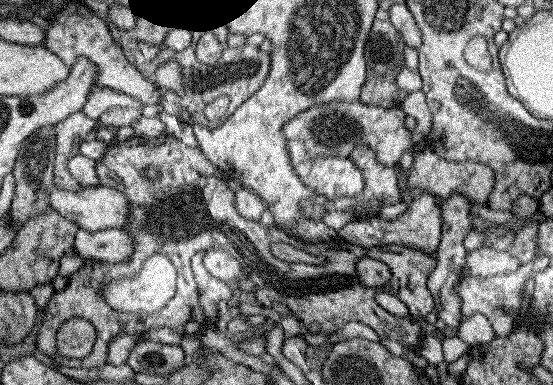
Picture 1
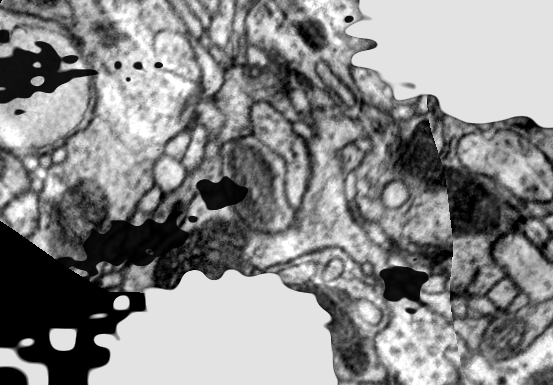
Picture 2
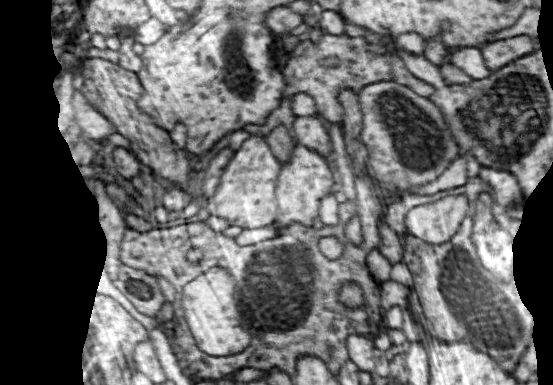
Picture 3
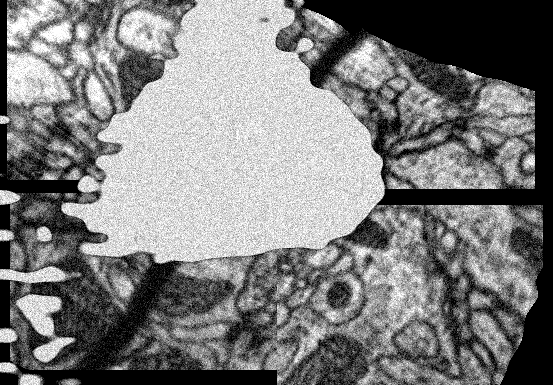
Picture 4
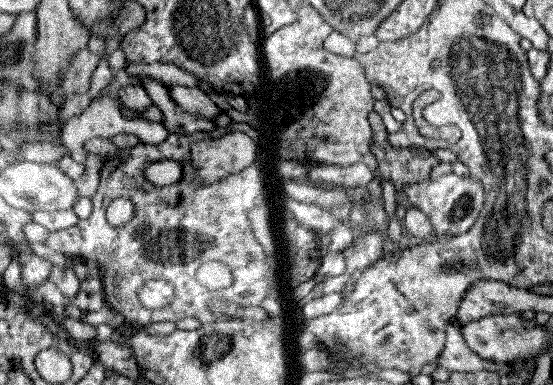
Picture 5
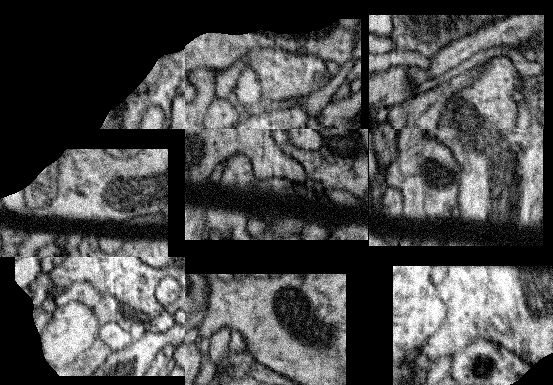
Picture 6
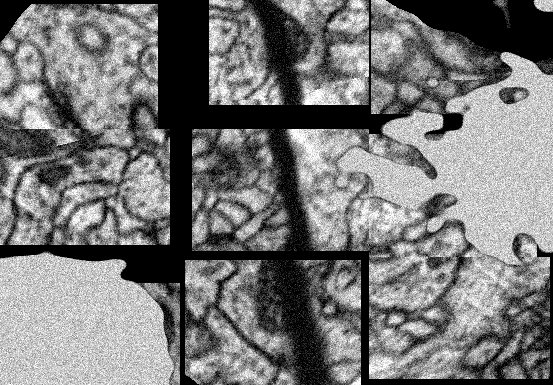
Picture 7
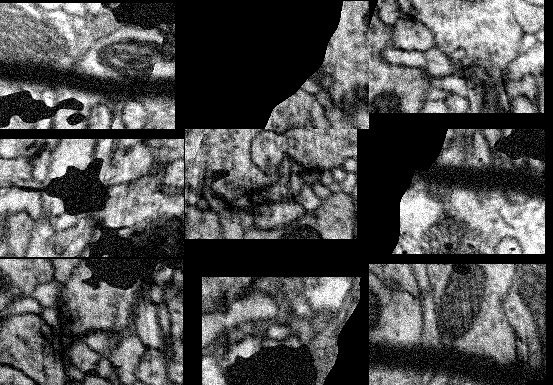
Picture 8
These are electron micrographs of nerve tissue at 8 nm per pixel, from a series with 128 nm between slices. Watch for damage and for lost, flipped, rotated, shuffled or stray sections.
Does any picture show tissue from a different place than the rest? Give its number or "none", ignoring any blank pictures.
none

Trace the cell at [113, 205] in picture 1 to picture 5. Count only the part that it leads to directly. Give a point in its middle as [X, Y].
[27, 186]

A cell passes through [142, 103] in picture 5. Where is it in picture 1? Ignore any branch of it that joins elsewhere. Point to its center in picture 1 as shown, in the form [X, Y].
[69, 133]

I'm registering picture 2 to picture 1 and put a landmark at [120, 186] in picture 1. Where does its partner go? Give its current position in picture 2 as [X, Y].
[472, 255]

